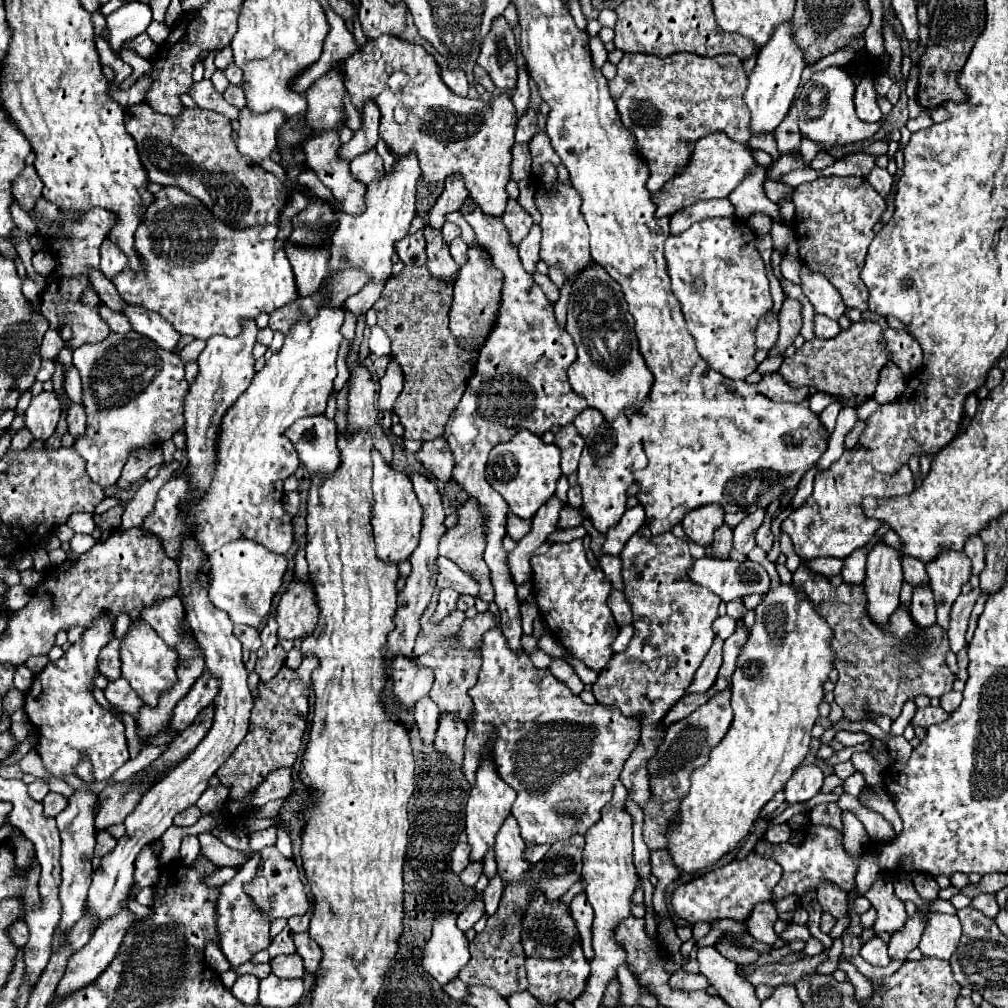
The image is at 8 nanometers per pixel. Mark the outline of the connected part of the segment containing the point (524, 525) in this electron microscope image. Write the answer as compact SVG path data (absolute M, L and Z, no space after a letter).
M509 512L509 516L507 516L507 534L513 540L521 540L523 536L529 534L529 530L531 530L531 520L523 520L523 518Z

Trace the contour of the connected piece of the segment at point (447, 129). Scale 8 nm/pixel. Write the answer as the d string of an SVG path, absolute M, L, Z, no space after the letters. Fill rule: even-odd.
M379 36L377 40L369 40L365 46L361 46L345 60L343 68L345 68L345 88L359 116L363 116L363 108L367 100L373 100L377 104L381 112L379 138L399 158L417 154L421 166L421 178L425 184L445 182L451 176L461 176L469 190L469 196L479 204L479 208L487 216L495 216L495 218L503 216L509 198L505 184L511 180L511 146L515 144L513 134L517 124L515 108L507 94L501 94L491 102L455 96L443 82L435 58L423 46L405 42L395 36ZM393 72L405 72L409 78L408 84L399 92L393 92L389 88L389 76Z

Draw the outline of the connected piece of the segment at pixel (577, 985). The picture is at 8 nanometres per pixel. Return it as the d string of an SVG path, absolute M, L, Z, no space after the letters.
M579 938L573 940L569 954L561 956L559 960L543 960L543 958L535 958L535 956L527 956L525 968L527 968L527 978L529 978L529 992L535 998L539 998L541 1002L555 1004L559 998L573 1002L583 992L583 986L589 976L589 960L585 960L583 950L577 940Z

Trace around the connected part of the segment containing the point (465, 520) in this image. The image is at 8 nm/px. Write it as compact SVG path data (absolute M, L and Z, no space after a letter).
M467 500L459 510L459 522L453 530L447 530L441 544L439 544L439 554L449 558L451 562L459 564L459 568L463 568L463 572L467 572L469 576L473 576L479 584L479 598L485 602L493 600L493 586L491 586L491 578L489 578L489 568L483 560L483 548L485 548L485 540L483 540L483 508L479 508L475 504L475 500Z

